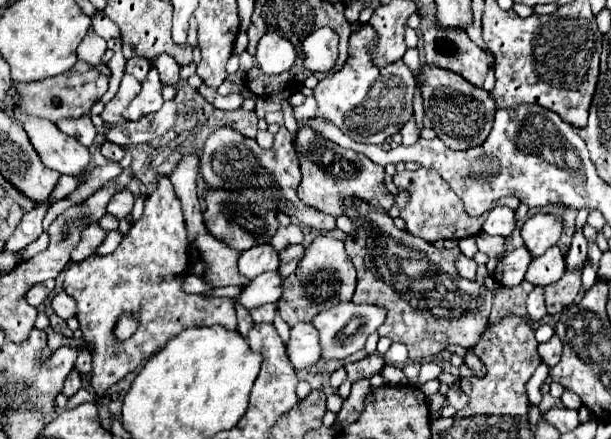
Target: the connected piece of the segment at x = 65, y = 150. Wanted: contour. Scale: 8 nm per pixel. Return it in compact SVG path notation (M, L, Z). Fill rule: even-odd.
M15 114L15 118L23 124L33 148L45 166L69 176L87 174L91 154L87 148L83 148L83 144L59 132L59 128L49 120L39 120L23 114Z

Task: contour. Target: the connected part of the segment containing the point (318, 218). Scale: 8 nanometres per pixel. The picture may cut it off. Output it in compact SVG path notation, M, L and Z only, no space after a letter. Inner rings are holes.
M221 126L213 130L203 146L201 154L201 174L207 184L207 188L225 188L231 192L247 194L249 200L255 202L261 208L267 210L279 210L287 214L293 222L299 222L301 226L309 226L315 230L333 230L335 218L327 216L323 212L317 212L315 208L303 204L297 196L299 180L301 180L301 168L299 158L293 146L293 136L285 126L279 128L275 134L275 142L271 150L263 150L253 138L243 136L241 132L233 130L231 126Z

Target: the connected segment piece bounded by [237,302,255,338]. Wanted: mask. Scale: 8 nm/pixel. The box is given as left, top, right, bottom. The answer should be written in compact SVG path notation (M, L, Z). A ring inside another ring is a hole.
M237 302L237 320L239 320L239 334L241 334L243 338L247 338L247 332L251 330L251 326L253 326L255 322L253 322L251 314L249 314L245 308L239 306L239 302Z

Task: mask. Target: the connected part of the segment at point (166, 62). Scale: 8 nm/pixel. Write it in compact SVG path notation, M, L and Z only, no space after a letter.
M169 54L157 56L153 60L153 66L159 70L159 76L161 76L163 86L175 86L177 84L177 80L179 80L179 68L181 66Z

